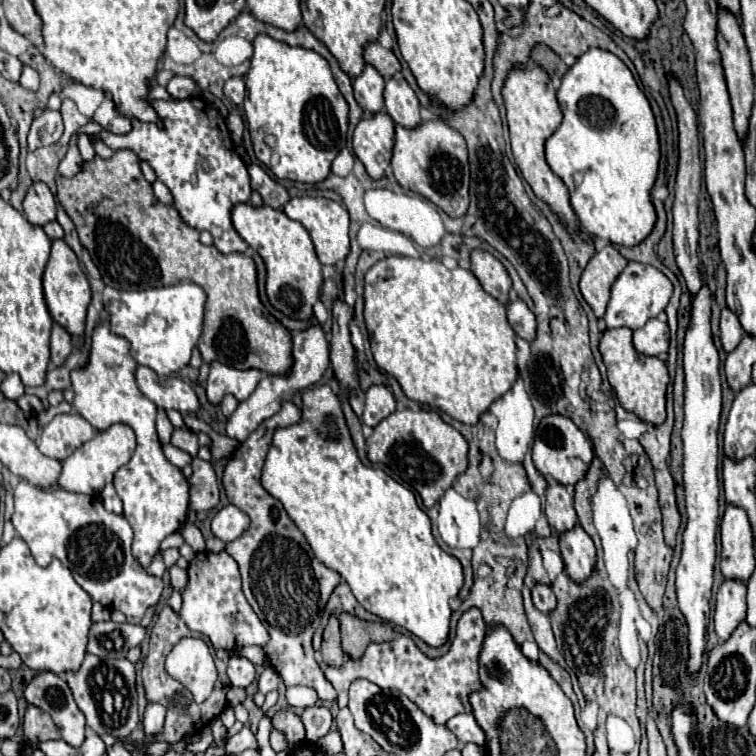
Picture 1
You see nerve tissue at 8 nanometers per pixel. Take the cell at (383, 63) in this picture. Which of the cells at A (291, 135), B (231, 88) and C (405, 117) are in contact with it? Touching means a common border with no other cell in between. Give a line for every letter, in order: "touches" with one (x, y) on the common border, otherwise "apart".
A: apart
B: apart
C: touches (393, 76)

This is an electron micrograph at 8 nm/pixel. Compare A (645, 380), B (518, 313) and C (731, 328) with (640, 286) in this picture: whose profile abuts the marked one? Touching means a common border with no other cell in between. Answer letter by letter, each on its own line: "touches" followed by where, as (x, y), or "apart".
A: touches (620, 326)
B: apart
C: apart

